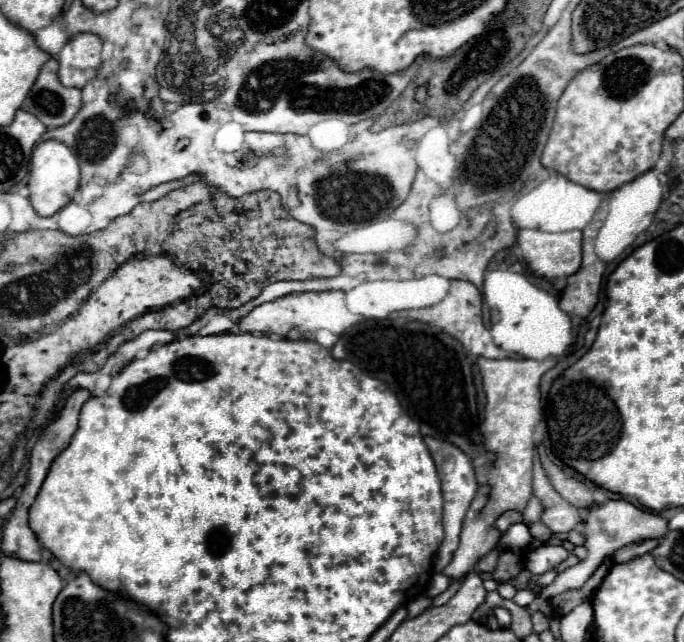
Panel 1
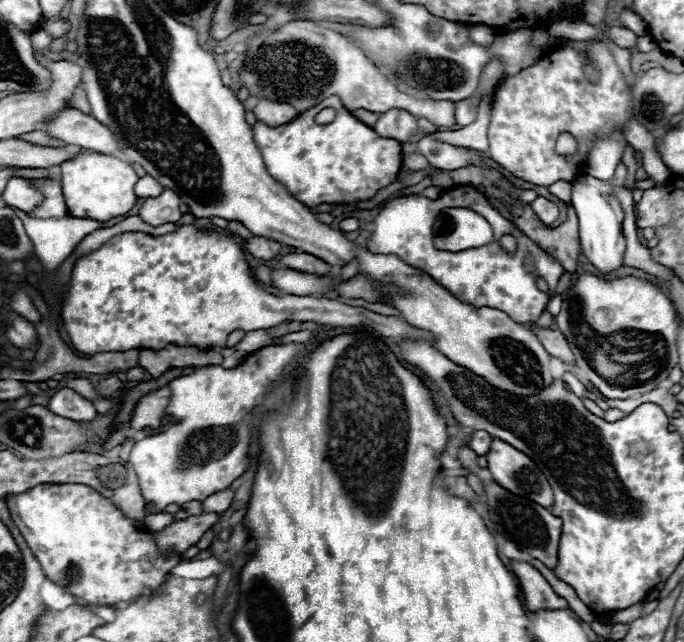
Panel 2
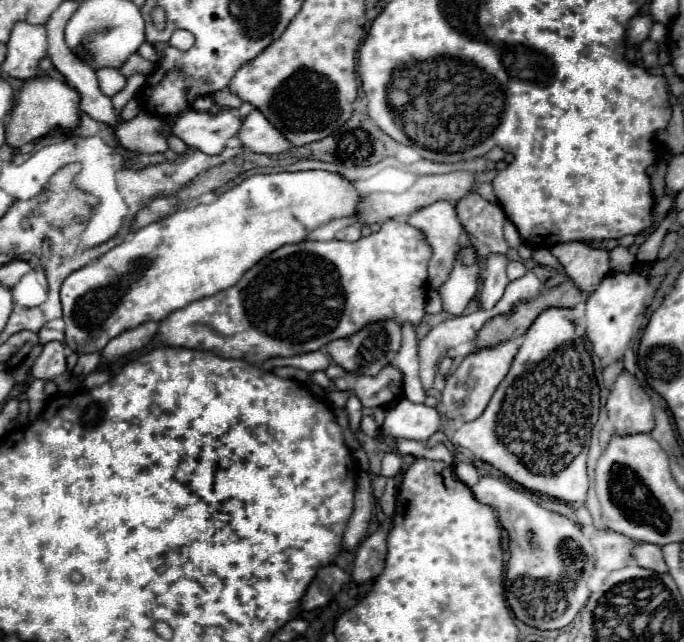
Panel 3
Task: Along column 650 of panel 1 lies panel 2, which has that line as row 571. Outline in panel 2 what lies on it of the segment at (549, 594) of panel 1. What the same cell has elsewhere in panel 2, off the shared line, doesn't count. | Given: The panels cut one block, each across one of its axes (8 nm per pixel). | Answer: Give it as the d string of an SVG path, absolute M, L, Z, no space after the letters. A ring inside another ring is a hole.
M512 562L512 572L520 580L520 588L524 594L524 604L530 612L538 610L560 610L566 608L566 600L560 598L552 586L544 580L544 576L530 566L528 562Z

